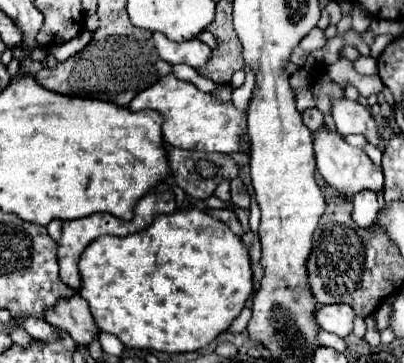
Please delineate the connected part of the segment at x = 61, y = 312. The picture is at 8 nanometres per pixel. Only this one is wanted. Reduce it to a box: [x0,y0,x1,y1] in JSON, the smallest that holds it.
[43,294,97,346]

